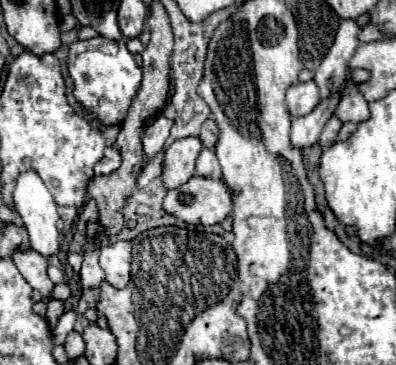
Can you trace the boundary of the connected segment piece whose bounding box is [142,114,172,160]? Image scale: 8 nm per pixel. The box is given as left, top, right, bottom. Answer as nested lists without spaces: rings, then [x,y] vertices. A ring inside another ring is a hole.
[[[160,114],[152,124],[148,124],[142,138],[146,160],[152,160],[164,148],[164,142],[170,134],[170,126],[172,126],[172,120],[168,120],[164,114]]]

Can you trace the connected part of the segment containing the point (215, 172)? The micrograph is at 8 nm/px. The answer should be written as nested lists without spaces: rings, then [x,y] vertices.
[[[204,148],[196,160],[196,174],[198,176],[206,176],[212,180],[220,180],[222,178],[222,170],[220,170],[220,162],[214,154],[214,150]]]

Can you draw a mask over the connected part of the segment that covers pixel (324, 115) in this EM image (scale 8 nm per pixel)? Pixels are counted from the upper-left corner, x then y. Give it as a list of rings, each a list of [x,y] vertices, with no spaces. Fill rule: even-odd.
[[[340,96],[322,100],[308,116],[300,116],[292,120],[292,132],[290,132],[290,140],[294,148],[306,150],[314,144],[318,144],[320,132],[324,128],[324,124],[328,122],[328,118],[334,114],[336,104],[338,104]]]

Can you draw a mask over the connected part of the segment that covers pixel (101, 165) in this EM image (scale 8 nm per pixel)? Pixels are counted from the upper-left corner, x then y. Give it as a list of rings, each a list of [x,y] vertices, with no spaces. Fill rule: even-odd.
[[[116,146],[106,148],[102,160],[94,166],[94,176],[102,176],[102,174],[110,174],[120,166],[120,154],[116,150]]]

